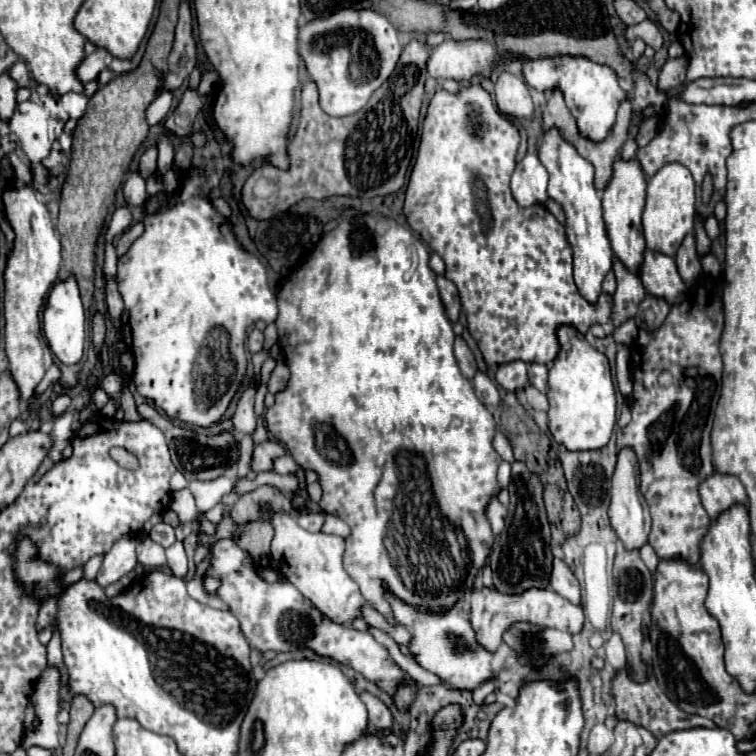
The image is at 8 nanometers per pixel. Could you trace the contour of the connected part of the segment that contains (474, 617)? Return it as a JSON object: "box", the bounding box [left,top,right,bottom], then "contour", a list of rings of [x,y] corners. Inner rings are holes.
{"box":[467,587,585,651],"contour":[[[471,587],[467,591],[467,599],[471,605],[471,623],[477,633],[479,643],[489,649],[497,651],[497,647],[503,643],[503,633],[515,625],[515,621],[531,621],[533,625],[539,625],[541,629],[553,627],[565,633],[579,633],[585,621],[581,605],[571,605],[571,601],[559,597],[551,589],[525,589],[519,595],[499,593],[495,587]]]}

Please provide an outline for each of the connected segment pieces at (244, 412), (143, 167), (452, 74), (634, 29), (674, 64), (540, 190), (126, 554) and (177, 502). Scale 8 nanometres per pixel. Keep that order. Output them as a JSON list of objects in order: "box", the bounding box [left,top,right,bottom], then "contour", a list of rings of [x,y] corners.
[{"box":[233,379,257,433],"contour":[[[255,379],[241,393],[241,397],[237,401],[237,409],[235,409],[235,415],[233,415],[233,425],[235,425],[235,431],[239,431],[239,433],[253,433],[255,431],[257,417],[253,413],[253,399],[255,399]]]},{"box":[139,149,157,179],"contour":[[[147,149],[139,161],[139,173],[147,179],[157,169],[157,149]]]},{"box":[427,41,497,81],"contour":[[[443,41],[431,49],[427,73],[435,79],[465,81],[475,73],[495,77],[491,63],[497,59],[495,47],[487,41]]]},{"box":[623,18,664,50],"contour":[[[648,18],[640,24],[625,27],[625,29],[623,29],[623,37],[625,37],[627,41],[641,38],[647,45],[652,46],[655,50],[659,50],[664,44],[659,25]]]},{"box":[657,57,687,92],"contour":[[[687,57],[669,59],[659,73],[657,82],[659,89],[667,92],[678,87],[680,83],[685,83],[685,73],[687,73]]]},{"box":[511,153,549,207],"contour":[[[527,153],[521,163],[517,163],[511,177],[511,191],[521,207],[547,201],[547,181],[549,173],[535,153]]]},{"box":[97,535,137,587],"contour":[[[127,535],[115,541],[111,551],[105,553],[103,565],[97,573],[97,583],[101,587],[119,581],[123,575],[131,573],[137,565],[137,551],[135,551],[135,537]]]},{"box":[171,489,198,524],"contour":[[[181,489],[181,491],[173,493],[171,509],[179,515],[179,521],[182,524],[191,522],[198,512],[189,489]]]}]

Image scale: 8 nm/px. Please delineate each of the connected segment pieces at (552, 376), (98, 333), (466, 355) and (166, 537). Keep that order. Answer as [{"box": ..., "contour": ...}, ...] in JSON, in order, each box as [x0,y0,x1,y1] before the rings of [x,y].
[{"box":[549,325,615,451],"contour":[[[561,325],[557,339],[559,353],[549,367],[549,431],[569,451],[601,449],[609,443],[615,427],[615,386],[609,361],[573,325]]]},{"box":[93,313,105,351],"contour":[[[97,313],[93,317],[93,343],[95,343],[97,351],[103,345],[103,339],[105,339],[105,319],[103,319],[103,315]]]},{"box":[455,337,477,379],"contour":[[[455,337],[455,359],[457,359],[457,363],[459,363],[461,373],[463,373],[467,379],[471,379],[471,377],[475,375],[475,371],[477,371],[477,363],[475,363],[473,351],[469,349],[469,345],[465,343],[463,337]]]},{"box":[149,521,177,549],"contour":[[[163,521],[157,523],[157,525],[153,525],[153,529],[149,533],[153,533],[153,541],[159,543],[163,549],[169,549],[177,541],[175,539],[175,529],[171,525],[163,523]]]}]

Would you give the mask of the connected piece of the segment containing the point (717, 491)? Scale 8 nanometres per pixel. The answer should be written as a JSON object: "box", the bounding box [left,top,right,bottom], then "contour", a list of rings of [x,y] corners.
{"box":[699,471,747,519],"contour":[[[713,471],[711,477],[699,485],[699,495],[711,519],[733,503],[747,503],[747,493],[741,481],[735,475],[725,475],[719,471]]]}

